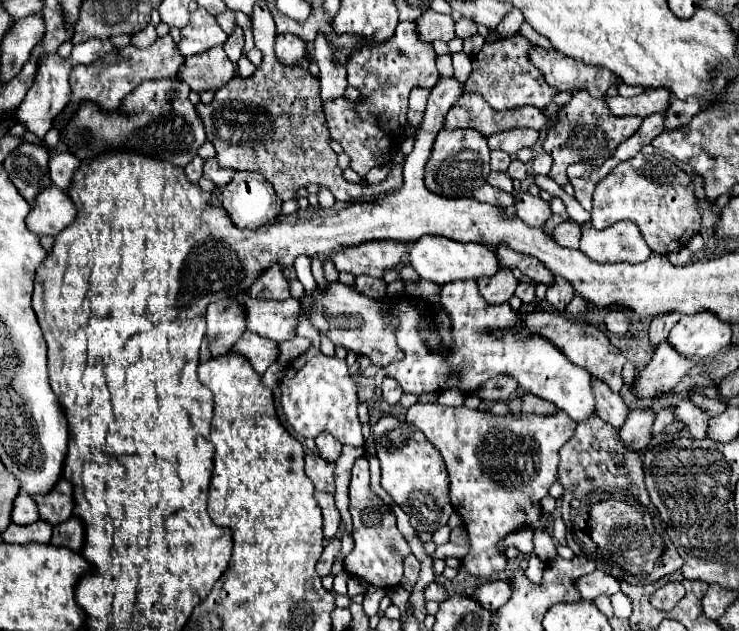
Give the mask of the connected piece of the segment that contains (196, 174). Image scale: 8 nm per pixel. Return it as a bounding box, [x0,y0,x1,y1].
[185,155,203,183]

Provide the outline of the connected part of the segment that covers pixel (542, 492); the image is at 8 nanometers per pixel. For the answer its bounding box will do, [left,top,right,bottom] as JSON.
[405,403,575,577]

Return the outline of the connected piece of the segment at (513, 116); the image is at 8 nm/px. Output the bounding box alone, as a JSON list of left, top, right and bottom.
[443,93,547,137]

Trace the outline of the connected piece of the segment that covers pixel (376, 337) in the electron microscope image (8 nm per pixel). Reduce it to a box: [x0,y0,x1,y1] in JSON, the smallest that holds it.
[299,281,403,367]

